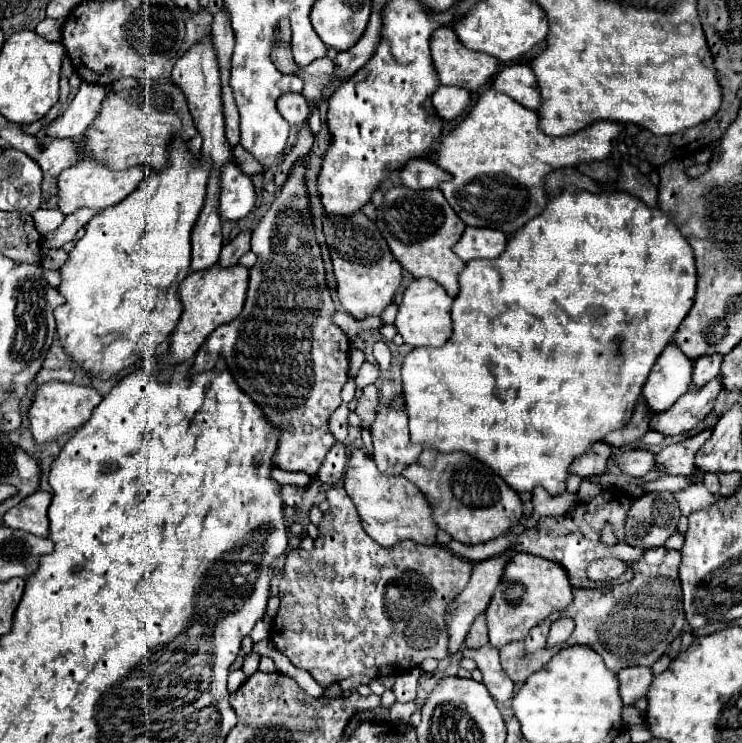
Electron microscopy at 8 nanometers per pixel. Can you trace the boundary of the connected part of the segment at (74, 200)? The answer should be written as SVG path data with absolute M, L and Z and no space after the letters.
M91 160L77 162L69 170L63 170L63 174L59 174L59 178L57 178L59 210L67 216L67 214L73 214L79 208L91 208L91 210L99 212L99 210L105 210L109 206L115 206L139 186L145 172L147 172L145 166L133 166L133 168L115 172L115 170L105 168L99 162L91 162Z

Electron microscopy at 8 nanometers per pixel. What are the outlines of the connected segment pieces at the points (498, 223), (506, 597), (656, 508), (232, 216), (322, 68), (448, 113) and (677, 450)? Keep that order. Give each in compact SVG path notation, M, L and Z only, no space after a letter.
M487 88L463 122L441 140L431 160L453 176L439 190L467 226L485 226L513 234L545 208L545 174L579 162L605 160L611 152L611 140L619 132L621 126L615 122L595 122L595 126L587 126L579 134L553 138L539 130L539 118L533 110Z
M513 554L485 610L491 644L495 648L503 648L513 640L525 638L533 626L537 626L547 618L547 614L559 610L561 606L571 604L571 600L573 600L573 592L569 586L569 578L559 564L531 554Z
M653 492L631 502L625 518L625 542L635 548L663 546L675 532L681 516L679 504L671 492Z
M227 162L219 172L219 216L221 220L237 222L247 216L255 206L255 190L249 176L241 174L241 170Z
M319 58L319 60L311 62L309 66L305 66L299 72L301 78L303 78L303 82L305 82L305 88L303 88L301 94L309 102L317 100L321 96L321 92L323 92L323 86L333 80L333 70L335 70L335 64L329 58Z
M439 86L433 96L433 110L441 120L453 120L457 118L467 106L469 106L469 92L459 90L457 86Z
M703 430L697 436L691 436L679 444L671 444L671 446L663 448L655 456L655 468L657 470L665 468L665 474L669 474L669 476L691 476L691 474L695 474L693 458L709 436L711 436L711 430Z

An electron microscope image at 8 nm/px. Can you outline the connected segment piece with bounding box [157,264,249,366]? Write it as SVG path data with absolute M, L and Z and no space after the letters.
M237 264L233 268L213 266L211 270L191 272L179 284L183 314L179 318L177 328L171 334L169 352L159 356L157 362L167 362L167 366L179 366L179 364L187 362L217 326L231 322L239 314L239 310L243 308L243 302L245 302L247 284L249 284L249 270L243 268L241 264Z

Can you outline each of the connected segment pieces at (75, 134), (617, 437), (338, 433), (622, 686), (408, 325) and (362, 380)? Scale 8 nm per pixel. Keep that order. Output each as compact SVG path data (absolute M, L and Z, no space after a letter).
M83 82L77 96L71 100L67 110L59 114L45 130L45 136L51 138L79 138L95 120L103 98L107 96L105 88L99 84Z
M639 400L639 404L637 404L635 410L633 410L631 420L629 420L623 428L619 428L619 430L607 434L607 438L603 438L603 442L611 442L611 446L621 448L621 446L627 446L627 444L639 440L639 438L649 430L649 420L651 420L651 416L653 416L653 414L647 410L645 402Z
M341 404L339 410L331 416L331 434L335 434L337 442L343 442L347 438L347 416L349 416L349 406Z
M623 668L617 672L619 678L619 696L625 706L633 704L637 698L643 698L649 690L649 684L653 680L651 668Z
M417 278L407 286L393 324L411 346L443 346L451 336L451 304L453 298L435 280Z
M365 362L363 366L361 366L361 370L359 370L359 374L357 374L357 378L355 378L355 384L359 390L363 390L367 384L373 384L375 380L377 380L377 366L375 364L369 364L369 362Z

